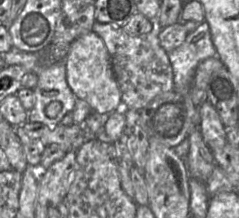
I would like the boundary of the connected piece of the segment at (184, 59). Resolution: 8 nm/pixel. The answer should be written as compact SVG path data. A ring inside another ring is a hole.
M204 21L188 33L178 48L168 53L174 75L174 90L180 94L188 94L199 63L216 54L209 25Z

